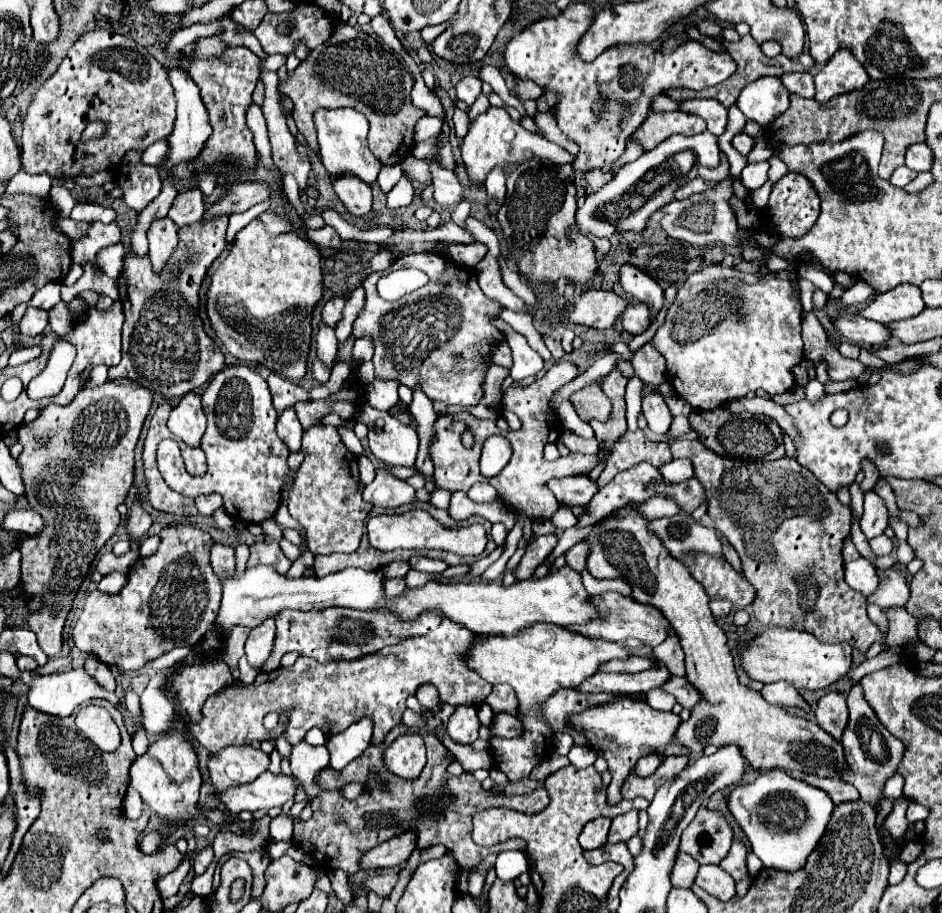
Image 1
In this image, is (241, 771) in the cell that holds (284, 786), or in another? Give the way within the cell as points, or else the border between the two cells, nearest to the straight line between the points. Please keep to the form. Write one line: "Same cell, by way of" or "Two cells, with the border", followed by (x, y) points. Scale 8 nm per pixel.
Two cells, with the border (217, 792), (224, 789), (229, 789), (233, 786), (245, 785), (246, 783), (255, 781), (262, 773), (265, 773), (268, 770)

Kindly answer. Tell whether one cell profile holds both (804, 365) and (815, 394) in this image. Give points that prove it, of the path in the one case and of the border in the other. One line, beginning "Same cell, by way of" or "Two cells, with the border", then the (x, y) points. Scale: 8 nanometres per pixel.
Two cells, with the border (805, 387), (812, 379), (816, 378)

